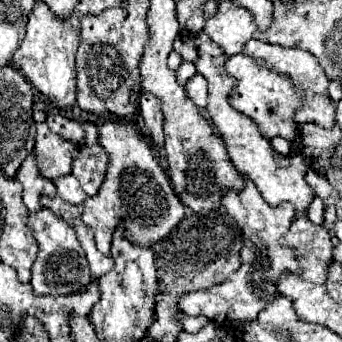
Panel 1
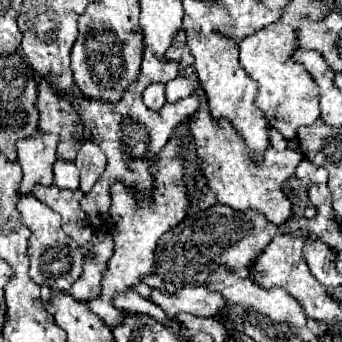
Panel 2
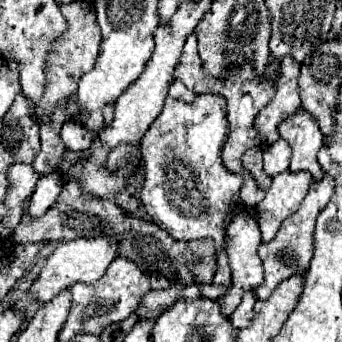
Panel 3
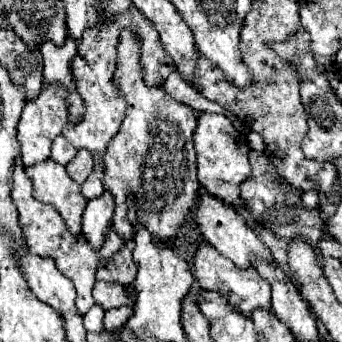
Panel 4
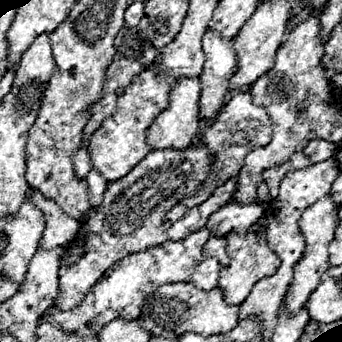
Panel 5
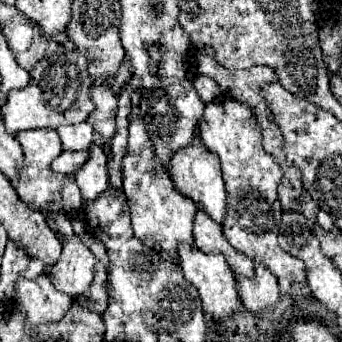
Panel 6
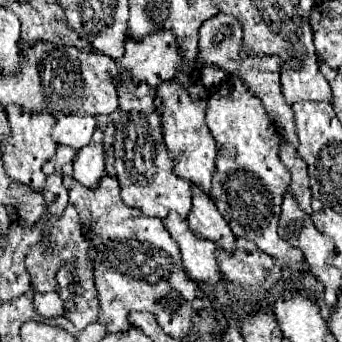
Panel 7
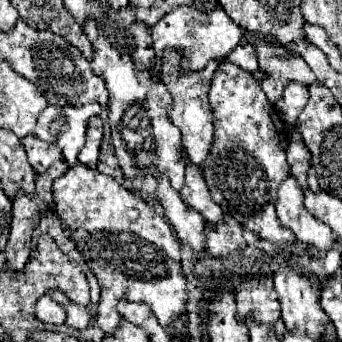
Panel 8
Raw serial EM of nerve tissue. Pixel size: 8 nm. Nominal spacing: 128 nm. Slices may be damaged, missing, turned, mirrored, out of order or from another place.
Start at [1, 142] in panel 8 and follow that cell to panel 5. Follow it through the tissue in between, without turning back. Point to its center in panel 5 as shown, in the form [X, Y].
[319, 221]

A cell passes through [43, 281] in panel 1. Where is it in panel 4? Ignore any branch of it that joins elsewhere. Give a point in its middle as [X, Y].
[47, 236]

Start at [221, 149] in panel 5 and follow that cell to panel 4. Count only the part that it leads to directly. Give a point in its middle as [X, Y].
[164, 278]

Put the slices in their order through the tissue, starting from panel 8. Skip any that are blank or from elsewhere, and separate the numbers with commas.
8, 7, 6, 5, 4, 3, 2, 1

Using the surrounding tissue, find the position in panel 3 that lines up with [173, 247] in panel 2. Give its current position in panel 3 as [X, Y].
[168, 247]

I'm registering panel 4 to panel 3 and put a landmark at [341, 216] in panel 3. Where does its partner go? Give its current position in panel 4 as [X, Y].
[0, 216]

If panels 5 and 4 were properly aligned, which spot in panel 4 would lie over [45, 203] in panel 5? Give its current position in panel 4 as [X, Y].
[216, 49]

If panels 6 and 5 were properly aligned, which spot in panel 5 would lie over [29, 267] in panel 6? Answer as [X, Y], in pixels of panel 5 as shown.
[331, 234]

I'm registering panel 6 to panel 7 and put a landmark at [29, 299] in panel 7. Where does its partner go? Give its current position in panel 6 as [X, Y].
[29, 299]

